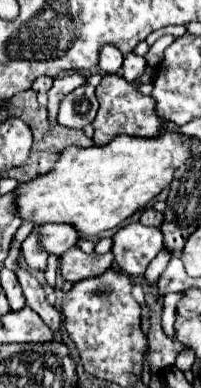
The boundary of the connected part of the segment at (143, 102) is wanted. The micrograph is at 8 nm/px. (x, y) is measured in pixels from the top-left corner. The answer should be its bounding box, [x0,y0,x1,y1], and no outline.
[92,74,164,146]

